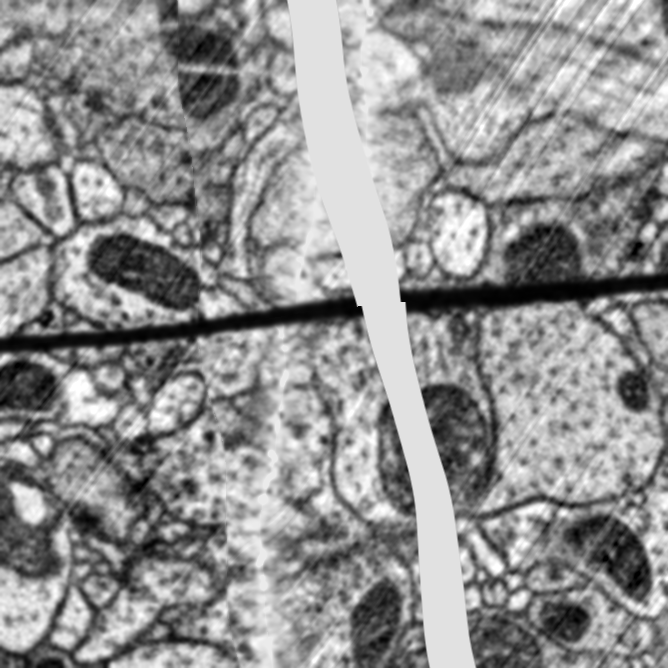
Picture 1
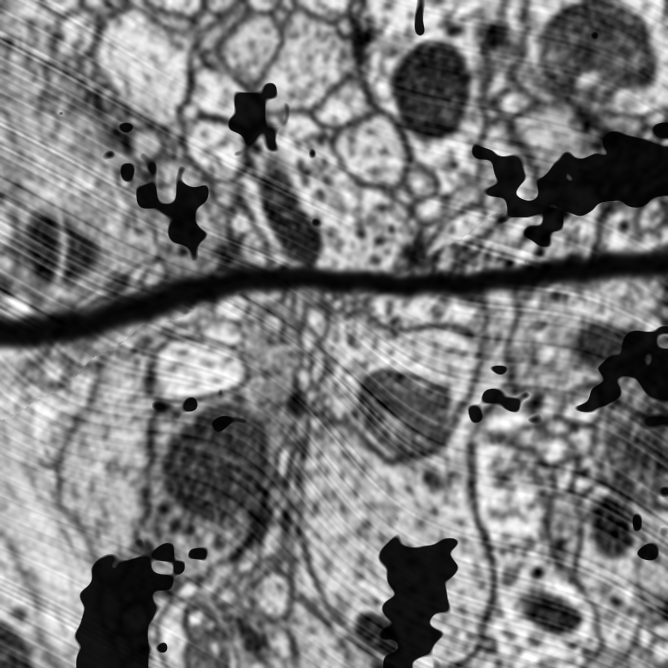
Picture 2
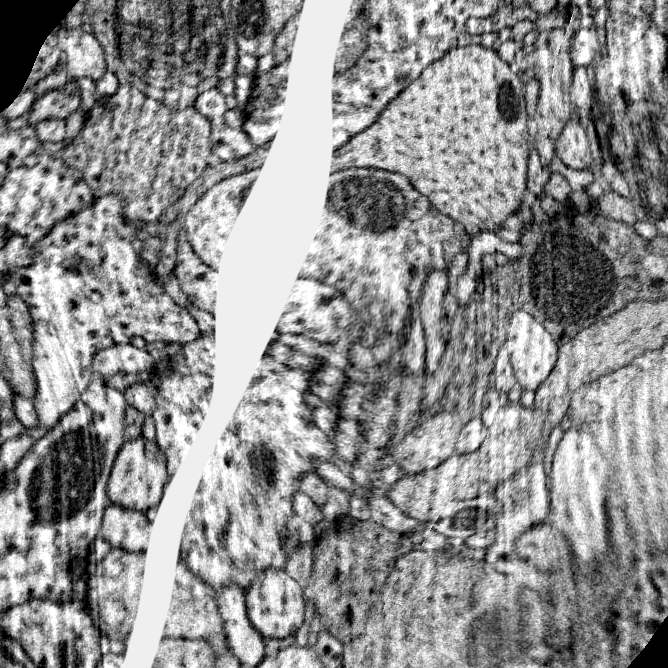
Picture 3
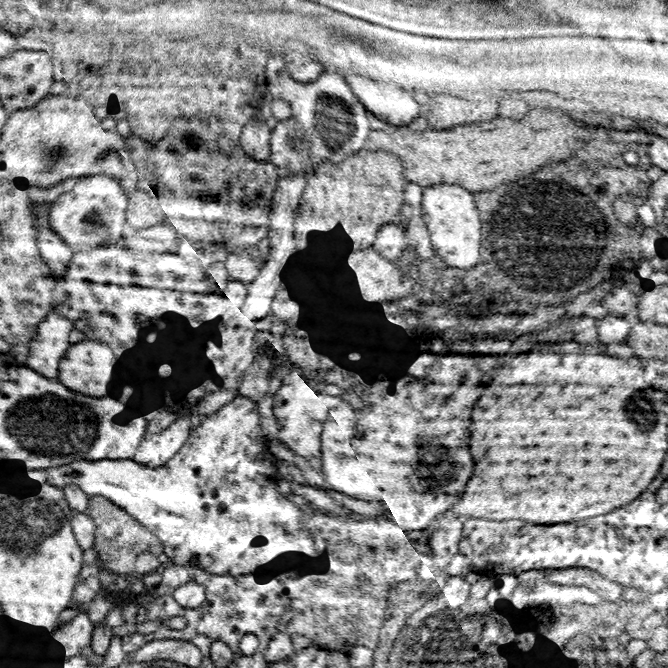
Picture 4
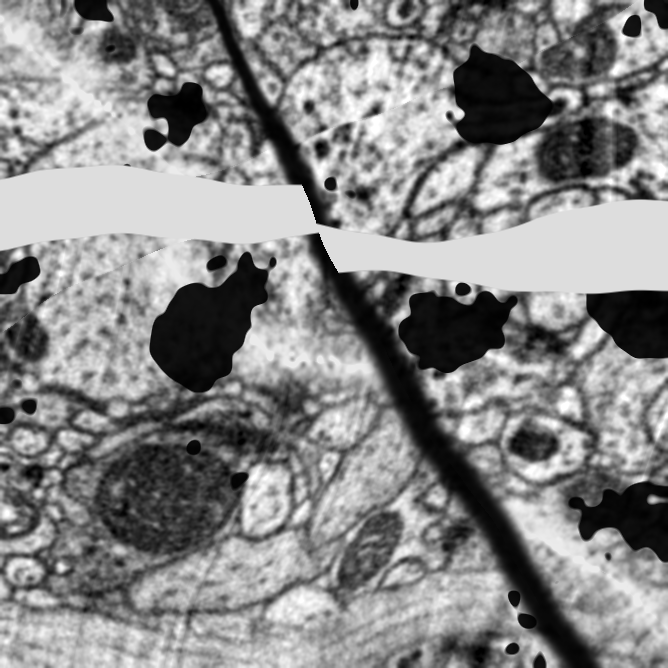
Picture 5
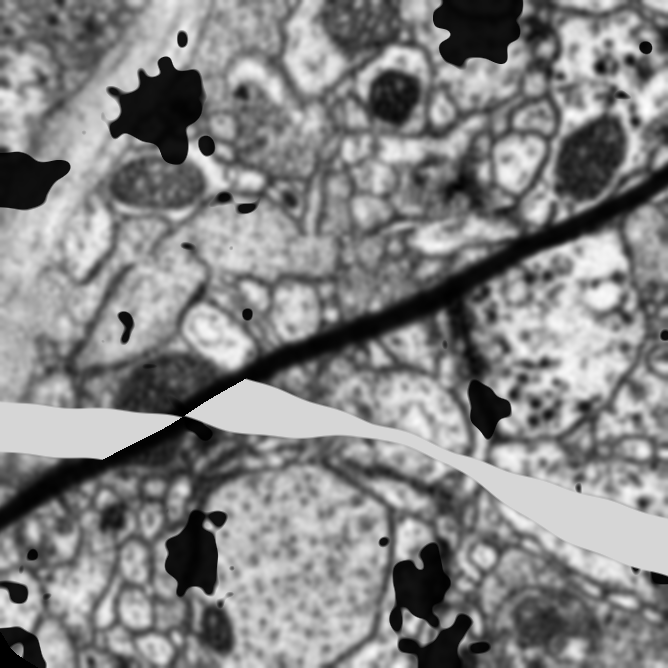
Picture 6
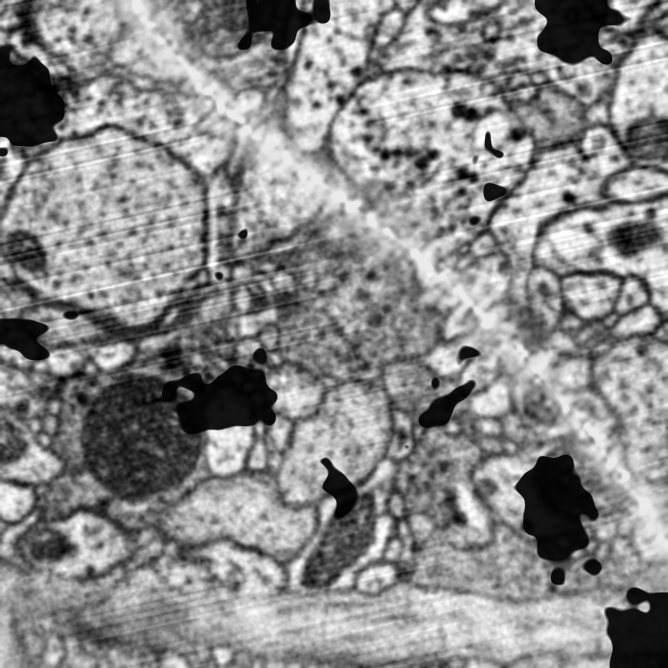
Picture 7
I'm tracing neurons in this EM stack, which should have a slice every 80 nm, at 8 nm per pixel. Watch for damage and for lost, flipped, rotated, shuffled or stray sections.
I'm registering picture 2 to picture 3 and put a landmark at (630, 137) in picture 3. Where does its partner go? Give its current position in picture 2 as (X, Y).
(230, 645)

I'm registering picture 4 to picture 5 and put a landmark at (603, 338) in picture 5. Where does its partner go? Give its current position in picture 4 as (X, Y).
(45, 332)

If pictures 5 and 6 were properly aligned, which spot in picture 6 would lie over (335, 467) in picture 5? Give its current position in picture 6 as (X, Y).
(254, 278)

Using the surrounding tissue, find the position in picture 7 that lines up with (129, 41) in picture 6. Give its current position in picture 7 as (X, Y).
(430, 650)

